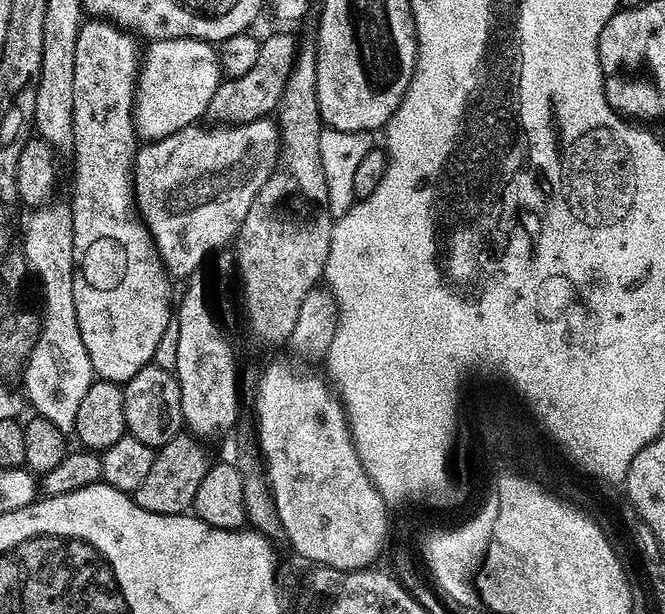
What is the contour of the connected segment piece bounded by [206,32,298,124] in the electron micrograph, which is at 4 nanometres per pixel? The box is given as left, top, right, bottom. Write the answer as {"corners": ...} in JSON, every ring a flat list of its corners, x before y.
{"corners":[[276,32,273,36,263,37,258,62,254,62,246,74,221,79,214,98,210,98,207,119,218,124,244,124,246,121,271,117,280,107,297,51,296,40,288,32]]}

